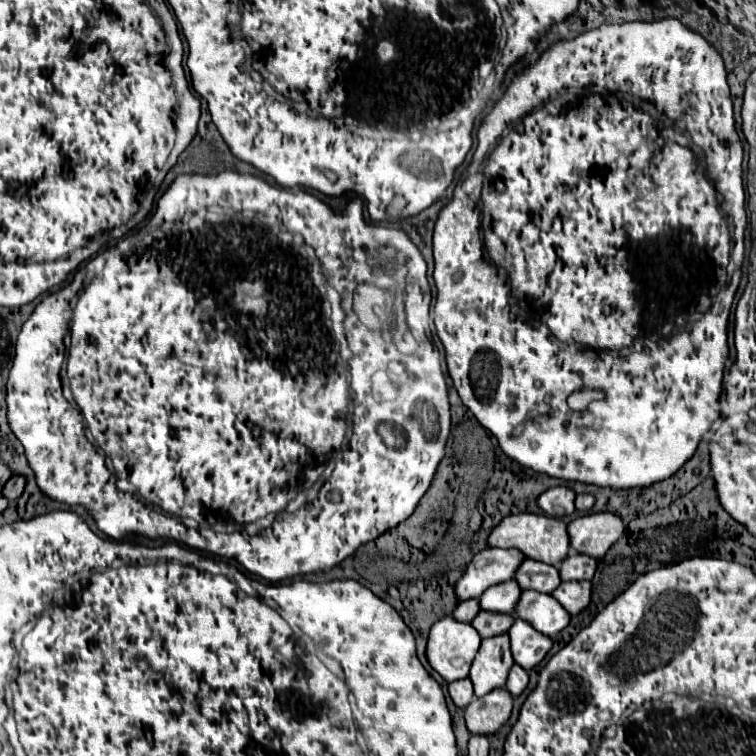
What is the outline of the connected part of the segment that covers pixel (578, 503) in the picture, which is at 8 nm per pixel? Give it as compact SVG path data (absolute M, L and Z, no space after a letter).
M579 494L579 496L575 498L575 508L577 508L579 512L591 510L593 504L595 504L595 496L593 496L593 494Z

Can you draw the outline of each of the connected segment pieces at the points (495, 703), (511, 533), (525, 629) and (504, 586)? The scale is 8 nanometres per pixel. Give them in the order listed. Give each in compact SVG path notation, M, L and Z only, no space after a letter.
M491 690L483 698L475 698L465 708L465 722L471 734L493 734L497 732L511 714L513 696L505 690Z
M511 514L501 520L501 524L491 532L489 536L489 546L497 548L519 548L527 558L559 566L563 558L567 558L567 552L571 548L571 538L567 538L567 524L559 518L543 516L543 514Z
M517 618L515 624L511 626L509 638L513 658L525 670L537 666L553 646L553 640L549 636L539 634L539 630L535 630L529 622L523 622L521 618Z
M513 580L495 584L491 588L485 590L485 594L481 596L479 604L483 610L493 610L493 612L503 612L503 614L511 614L515 610L515 606L519 604L519 594L523 590L519 590L519 584Z

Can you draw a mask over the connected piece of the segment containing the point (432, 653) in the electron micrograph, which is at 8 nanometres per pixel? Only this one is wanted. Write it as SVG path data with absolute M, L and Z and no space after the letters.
M447 616L435 622L429 632L427 658L447 682L461 680L469 676L479 644L479 632L469 622L459 622L453 616Z

